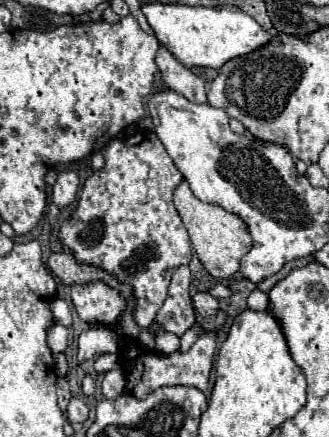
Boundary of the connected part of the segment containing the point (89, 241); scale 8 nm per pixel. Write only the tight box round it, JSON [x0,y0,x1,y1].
[60,131,192,329]

